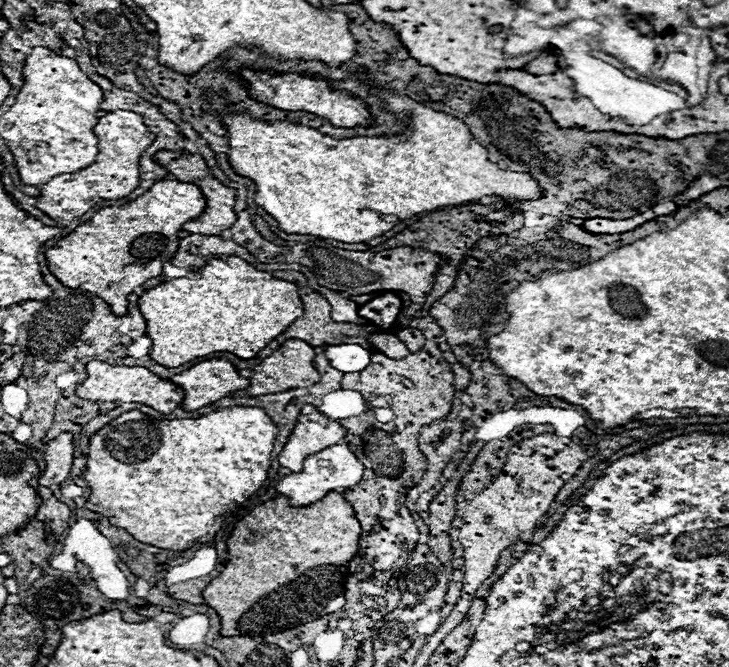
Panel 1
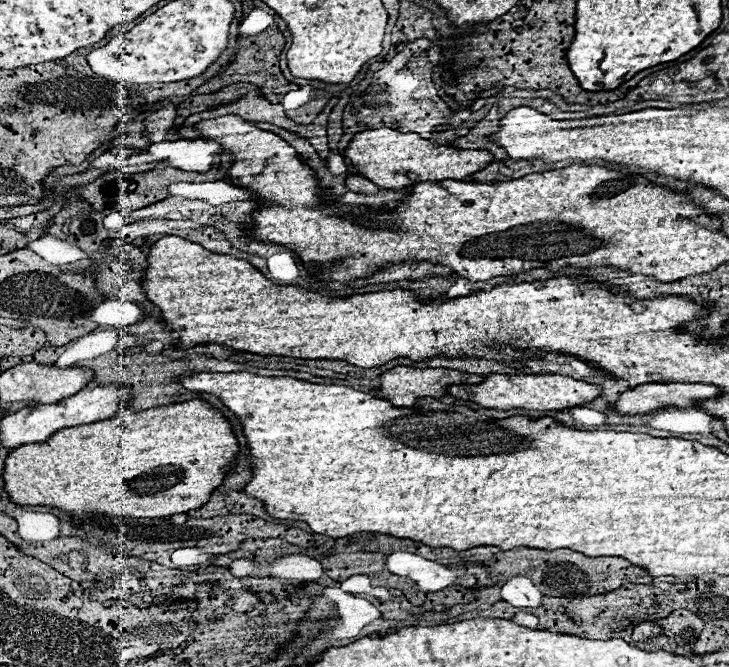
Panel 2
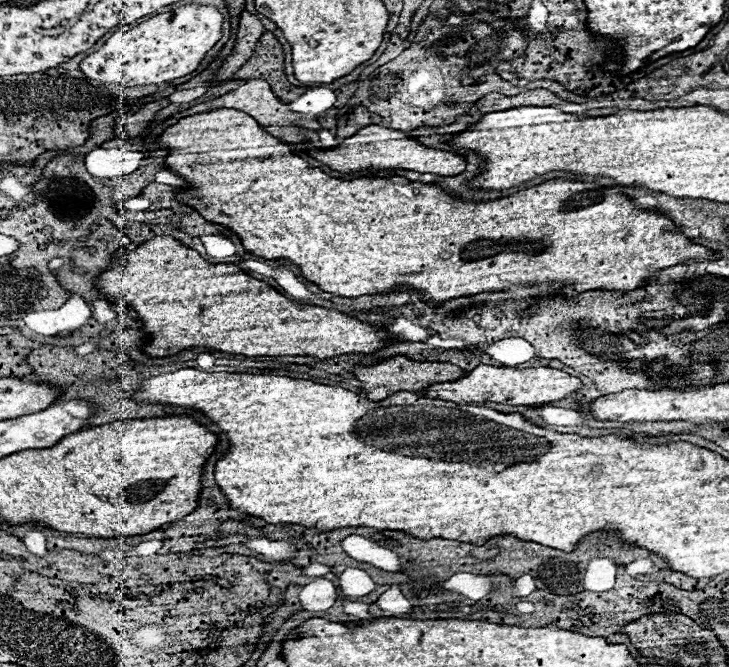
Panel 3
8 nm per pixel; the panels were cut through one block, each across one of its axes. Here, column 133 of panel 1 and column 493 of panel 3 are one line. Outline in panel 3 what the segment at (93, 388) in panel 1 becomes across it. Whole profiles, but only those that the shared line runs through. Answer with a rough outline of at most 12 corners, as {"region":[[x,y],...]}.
{"region":[[480,364],[420,396],[540,406],[582,382],[548,366]]}

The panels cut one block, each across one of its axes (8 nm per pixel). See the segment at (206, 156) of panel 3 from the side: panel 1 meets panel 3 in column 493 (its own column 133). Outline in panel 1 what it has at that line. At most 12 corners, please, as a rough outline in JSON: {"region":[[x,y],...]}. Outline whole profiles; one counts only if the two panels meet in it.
{"region":[[154,182],[46,250],[64,286],[124,316],[162,274],[200,188]]}

